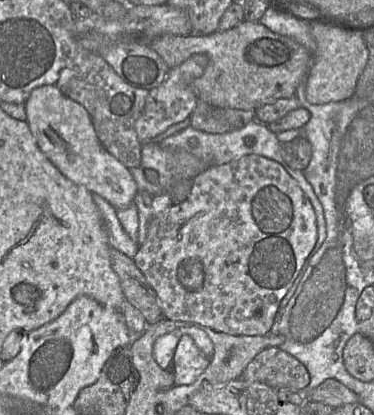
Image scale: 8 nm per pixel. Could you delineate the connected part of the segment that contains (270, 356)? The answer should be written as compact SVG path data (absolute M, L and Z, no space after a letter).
M272 346L259 352L238 379L264 383L274 389L299 392L308 386L310 376L298 359L280 347Z

